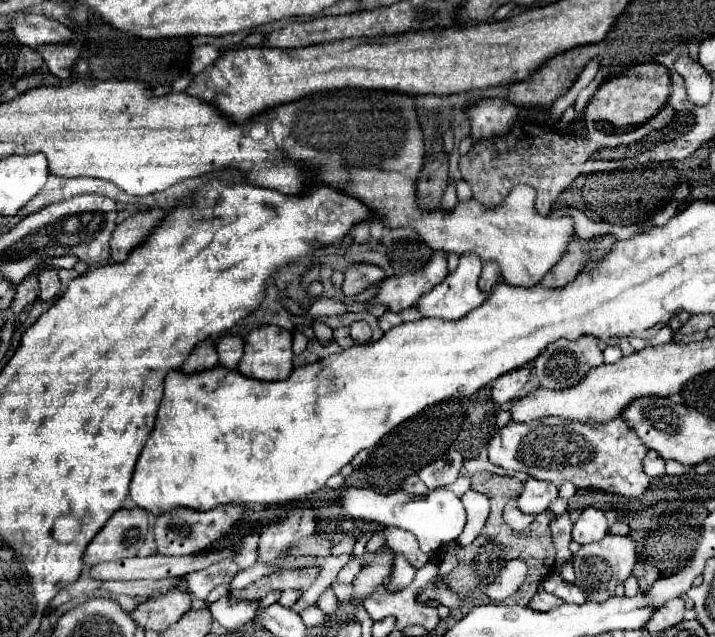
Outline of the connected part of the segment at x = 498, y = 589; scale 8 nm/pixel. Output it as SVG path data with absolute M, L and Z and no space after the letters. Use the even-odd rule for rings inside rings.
M522 559L507 561L505 569L495 577L495 581L489 585L487 595L493 601L503 601L503 597L512 596L522 585L527 574L527 567Z

